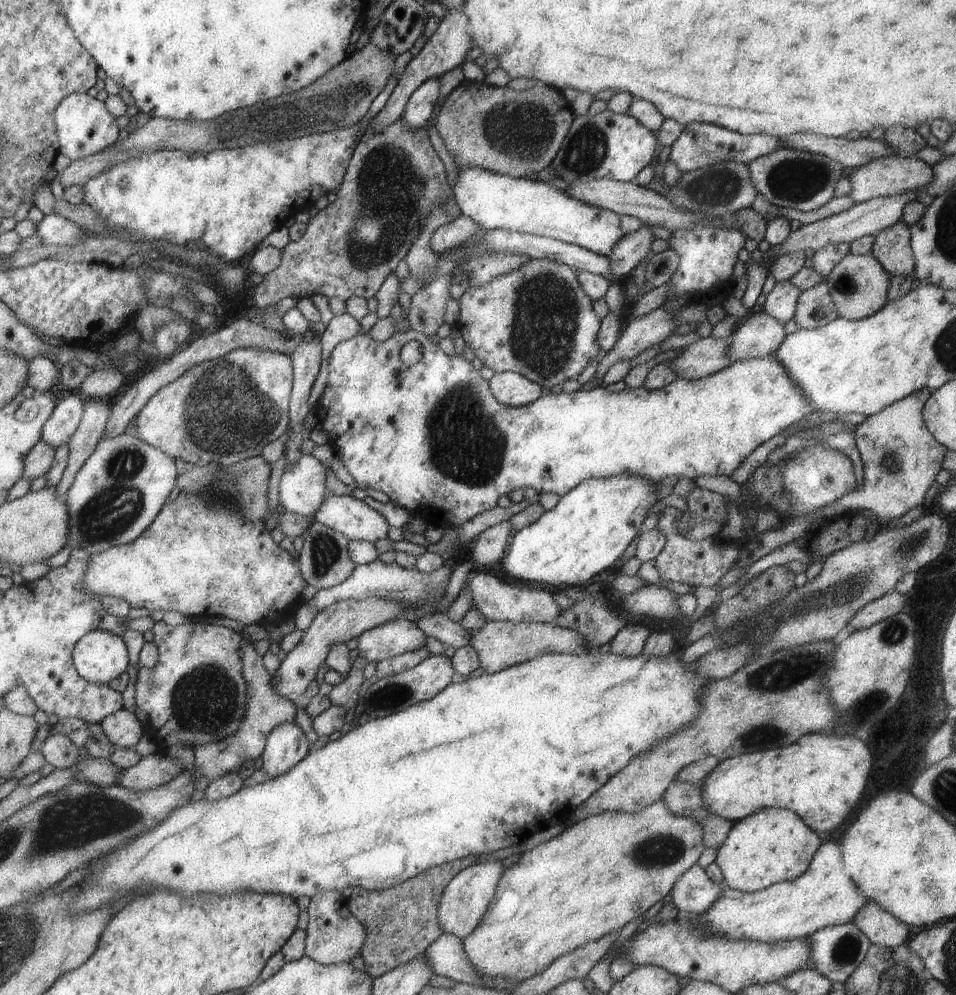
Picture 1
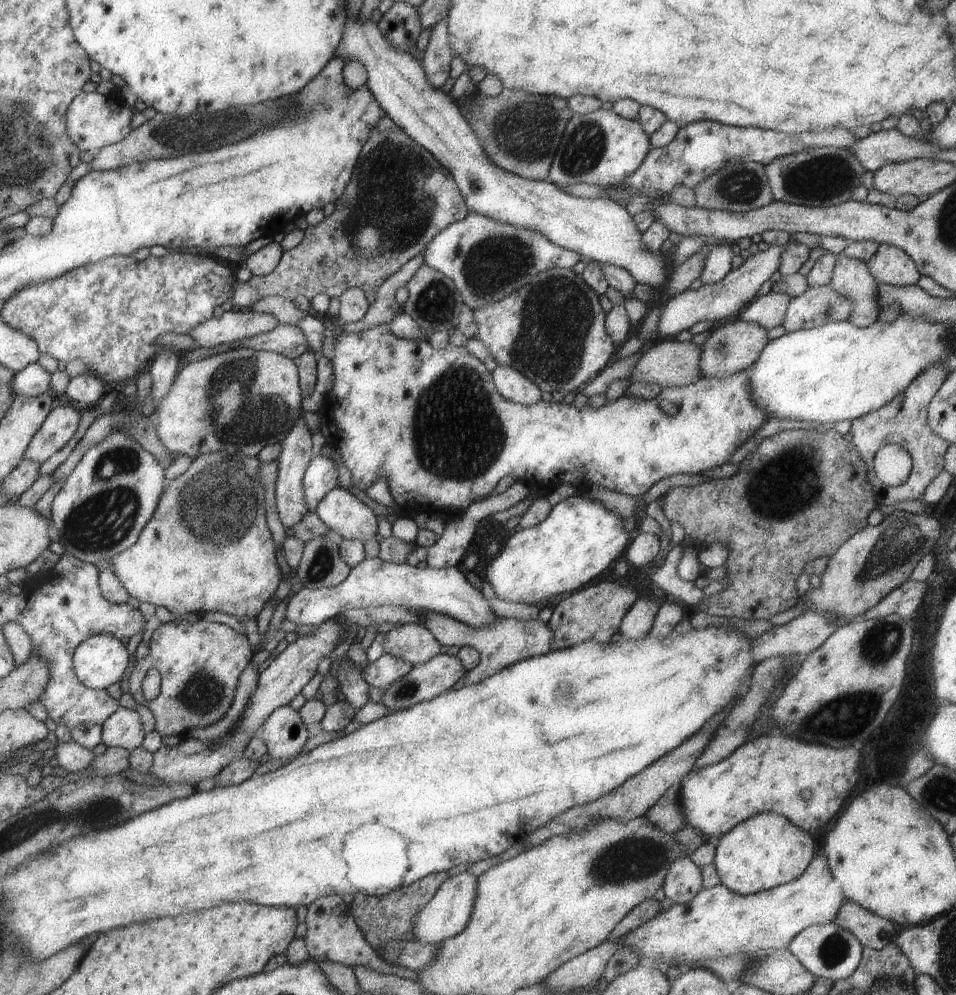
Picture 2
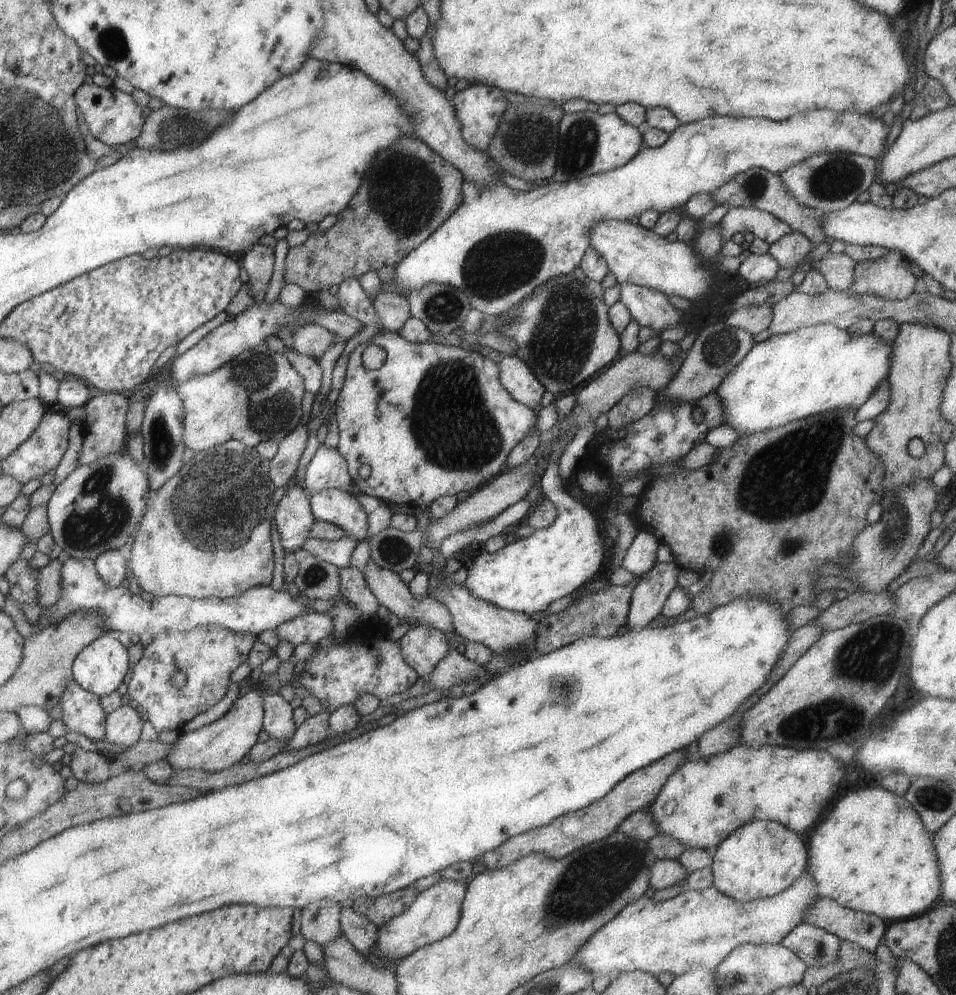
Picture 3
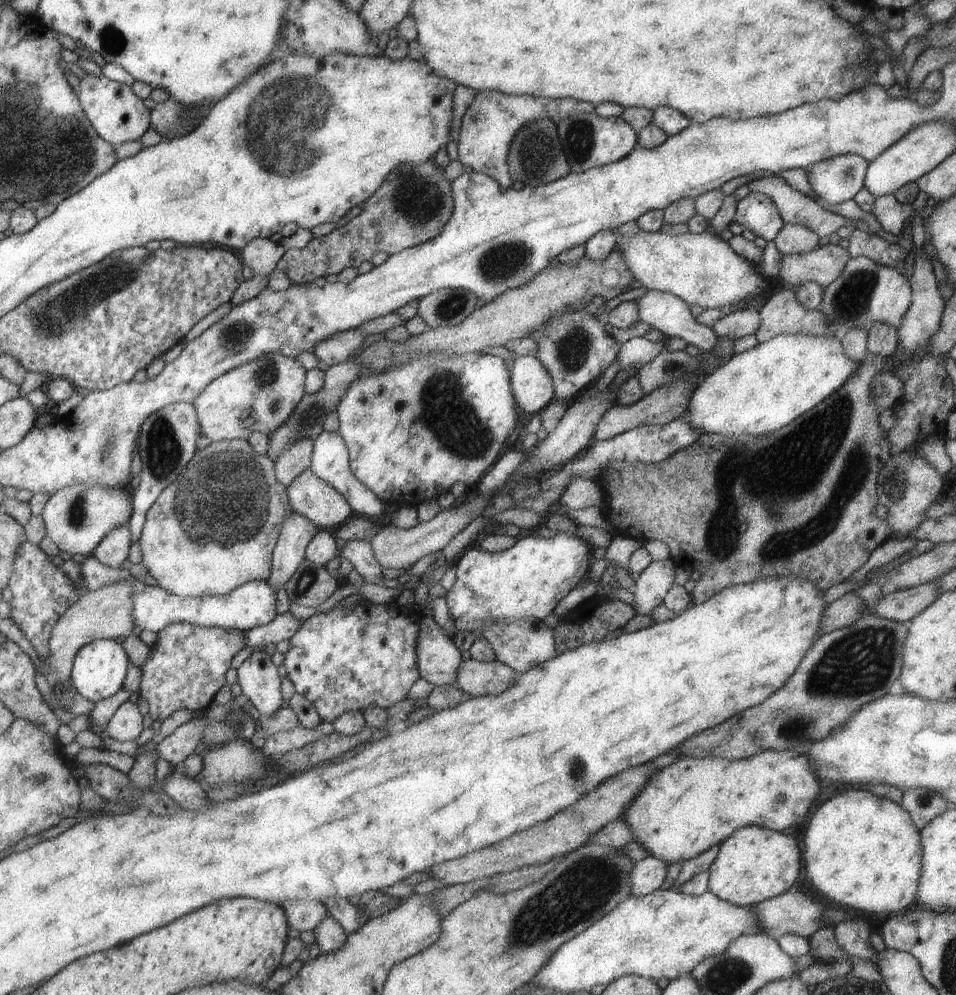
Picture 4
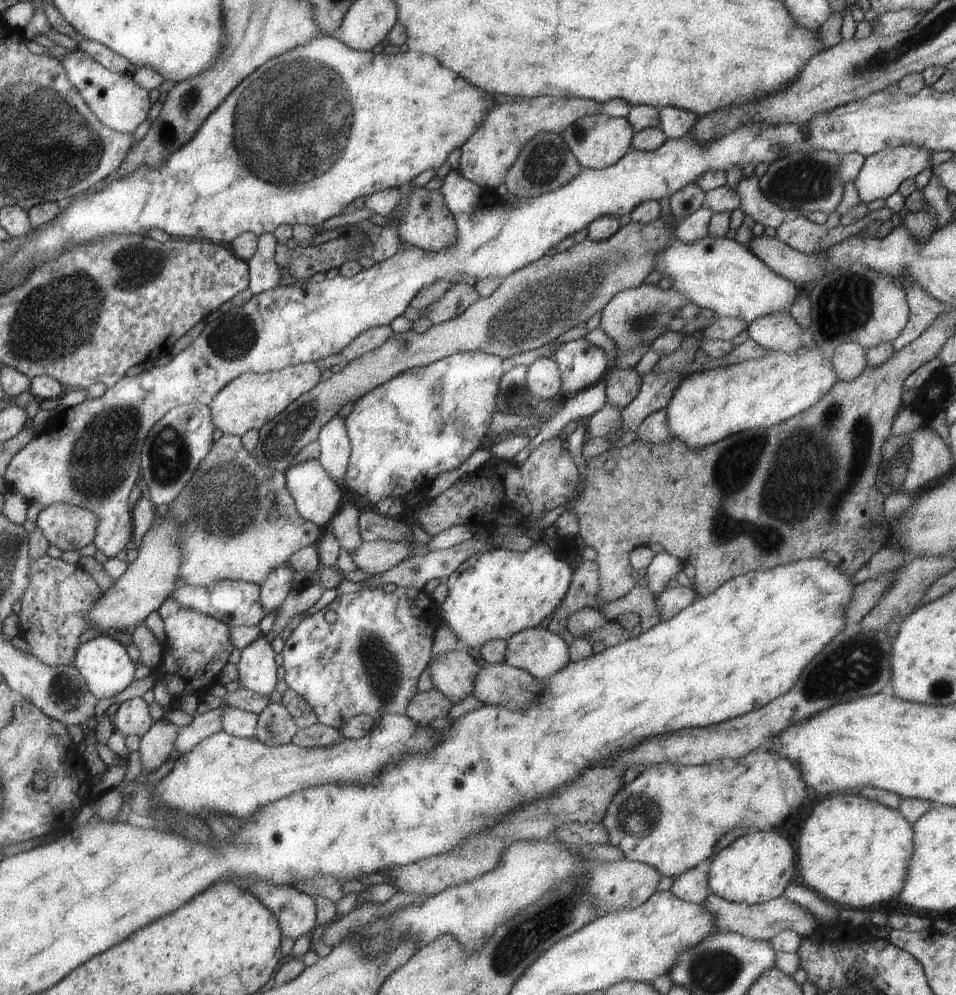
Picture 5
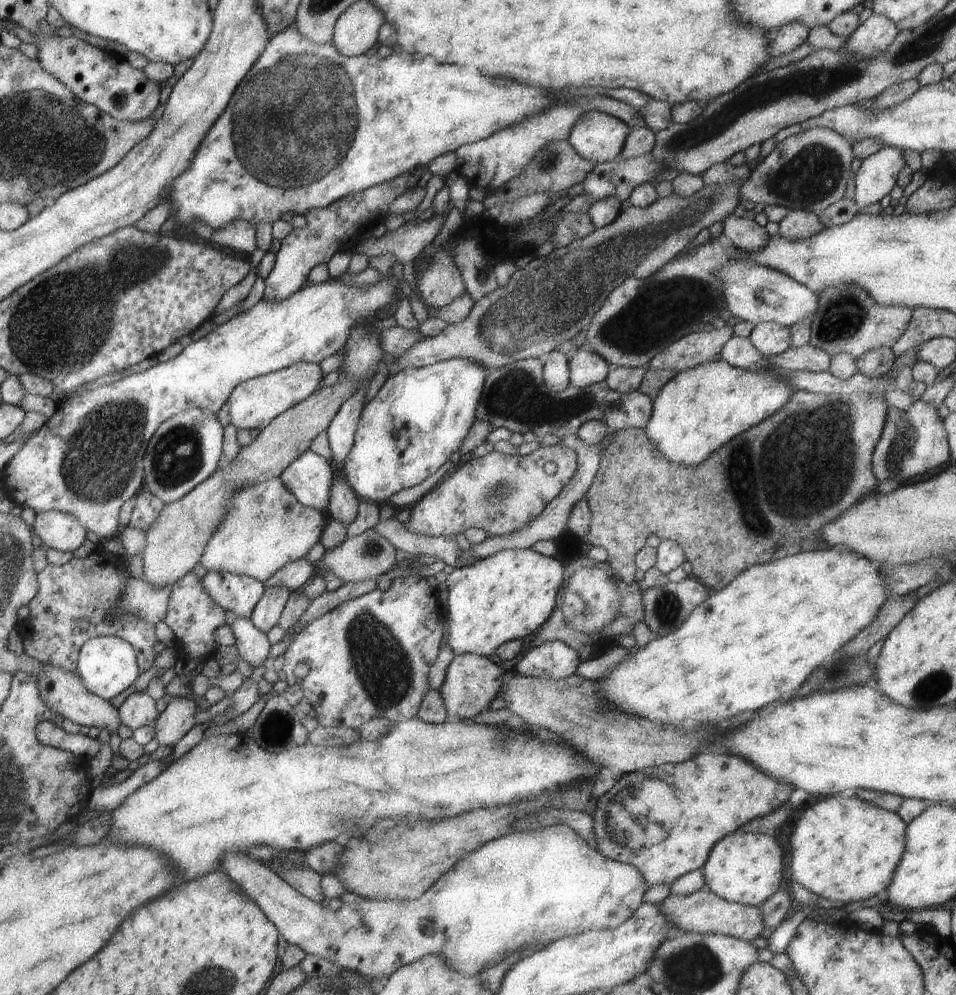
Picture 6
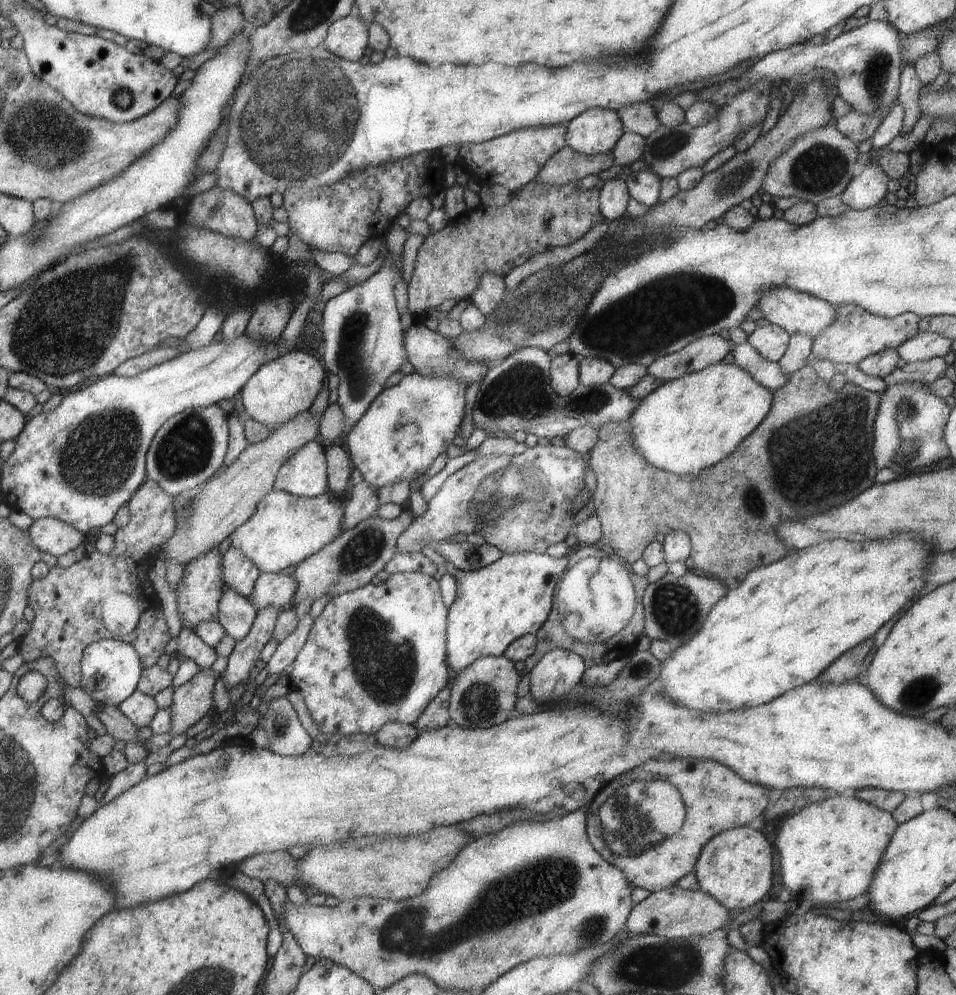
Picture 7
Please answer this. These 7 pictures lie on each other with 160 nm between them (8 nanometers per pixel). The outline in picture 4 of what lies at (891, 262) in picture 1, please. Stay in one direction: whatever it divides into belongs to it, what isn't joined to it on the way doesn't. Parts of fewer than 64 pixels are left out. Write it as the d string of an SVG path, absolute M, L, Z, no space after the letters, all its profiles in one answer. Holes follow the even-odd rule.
M849 257L841 272L826 287L822 287L818 311L823 314L828 327L827 337L843 338L837 328L868 331L875 323L885 323L898 329L911 302L911 287L899 271L885 268L870 258Z

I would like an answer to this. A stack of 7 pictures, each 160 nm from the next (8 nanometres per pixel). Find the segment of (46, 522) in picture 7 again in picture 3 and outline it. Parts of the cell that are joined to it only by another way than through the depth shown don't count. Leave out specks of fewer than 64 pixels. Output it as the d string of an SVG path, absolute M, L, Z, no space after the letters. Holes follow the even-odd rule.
M126 450L99 457L90 465L77 465L57 485L46 502L49 534L54 543L74 559L91 559L111 549L124 549L150 496L146 474L131 462Z

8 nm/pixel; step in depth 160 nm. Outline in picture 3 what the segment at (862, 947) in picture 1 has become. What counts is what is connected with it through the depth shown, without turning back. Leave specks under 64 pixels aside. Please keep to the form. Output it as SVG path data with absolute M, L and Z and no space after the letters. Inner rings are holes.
M797 923L780 944L795 953L807 967L822 967L837 958L840 938L820 928Z

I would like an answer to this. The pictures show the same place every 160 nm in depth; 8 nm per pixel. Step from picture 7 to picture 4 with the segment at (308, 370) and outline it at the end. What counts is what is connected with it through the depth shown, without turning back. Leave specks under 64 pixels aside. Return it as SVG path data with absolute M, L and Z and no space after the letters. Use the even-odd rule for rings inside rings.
M261 355L254 361L239 365L229 372L214 378L191 403L194 406L202 436L211 441L246 439L250 432L267 434L277 428L291 414L293 407L304 395L305 380L303 365L297 359L273 355Z

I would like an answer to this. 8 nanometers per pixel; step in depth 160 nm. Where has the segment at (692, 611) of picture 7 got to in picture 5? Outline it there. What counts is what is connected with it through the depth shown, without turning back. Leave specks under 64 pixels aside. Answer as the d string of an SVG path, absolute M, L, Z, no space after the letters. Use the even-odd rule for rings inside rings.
M683 585L665 587L655 598L654 605L661 621L673 618L680 610L699 598L696 590Z

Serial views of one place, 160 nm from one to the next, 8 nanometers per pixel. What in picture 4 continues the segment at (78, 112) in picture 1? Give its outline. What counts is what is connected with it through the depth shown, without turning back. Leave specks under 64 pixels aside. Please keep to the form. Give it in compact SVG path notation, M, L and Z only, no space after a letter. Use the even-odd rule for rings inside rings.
M83 73L79 79L77 91L78 101L87 120L97 131L97 134L114 148L127 140L139 139L150 126L150 110L125 83L110 80L102 74L95 76Z

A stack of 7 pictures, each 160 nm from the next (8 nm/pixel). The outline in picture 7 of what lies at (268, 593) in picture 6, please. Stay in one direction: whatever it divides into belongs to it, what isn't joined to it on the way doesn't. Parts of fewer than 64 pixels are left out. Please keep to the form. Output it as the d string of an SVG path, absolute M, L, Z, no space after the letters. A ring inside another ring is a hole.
M271 605L258 610L249 632L236 641L220 676L226 690L247 682L249 670L260 658L260 652L265 643L272 637L278 612Z

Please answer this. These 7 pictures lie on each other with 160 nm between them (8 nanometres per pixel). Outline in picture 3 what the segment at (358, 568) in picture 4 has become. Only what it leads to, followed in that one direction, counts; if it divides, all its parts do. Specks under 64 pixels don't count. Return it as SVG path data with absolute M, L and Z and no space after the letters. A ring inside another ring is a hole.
M370 558L367 559L365 564L363 564L360 571L362 572L367 588L377 599L378 604L385 606L385 608L387 608L390 613L395 614L398 619L410 618L410 622L431 625L433 628L440 630L443 634L447 634L453 630L454 626L452 625L452 616L447 610L447 607L443 603L440 603L431 597L426 597L422 601L413 599L413 596L407 589L407 585L399 579L398 573L381 568L379 565L376 565L371 561Z

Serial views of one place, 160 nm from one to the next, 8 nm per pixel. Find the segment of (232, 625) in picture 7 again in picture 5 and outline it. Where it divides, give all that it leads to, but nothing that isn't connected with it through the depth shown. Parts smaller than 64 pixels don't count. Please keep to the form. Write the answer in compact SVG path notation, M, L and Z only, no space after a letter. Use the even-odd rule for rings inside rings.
M263 634L242 648L236 664L240 686L269 697L277 682L277 665L273 661L275 653Z

